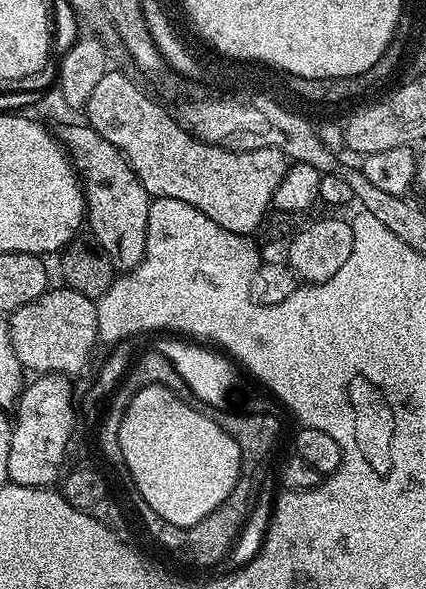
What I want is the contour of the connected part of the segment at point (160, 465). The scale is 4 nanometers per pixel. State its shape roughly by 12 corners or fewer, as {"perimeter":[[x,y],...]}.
{"perimeter":[[164,385],[118,443],[139,500],[186,530],[234,491],[236,440]]}

